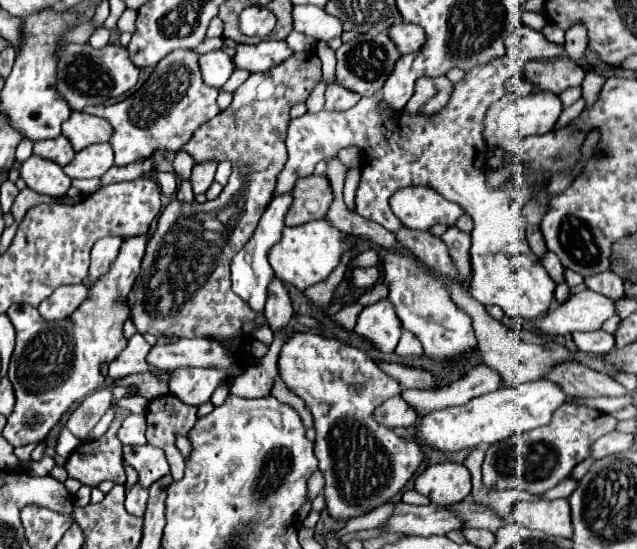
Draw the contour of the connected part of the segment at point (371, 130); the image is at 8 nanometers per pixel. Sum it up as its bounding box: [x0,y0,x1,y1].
[275,26,563,320]

